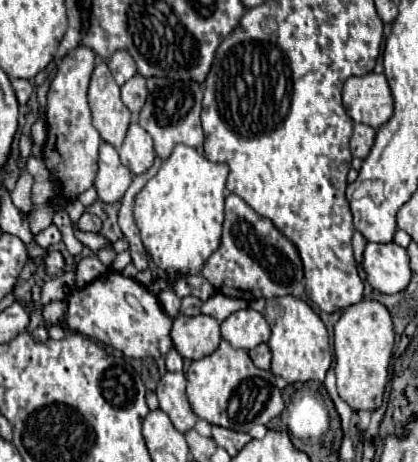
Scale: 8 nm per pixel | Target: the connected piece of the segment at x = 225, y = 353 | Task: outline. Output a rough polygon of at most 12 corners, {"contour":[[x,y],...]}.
{"contour":[[220,341],[188,371],[194,413],[248,433],[284,411],[272,371]]}

